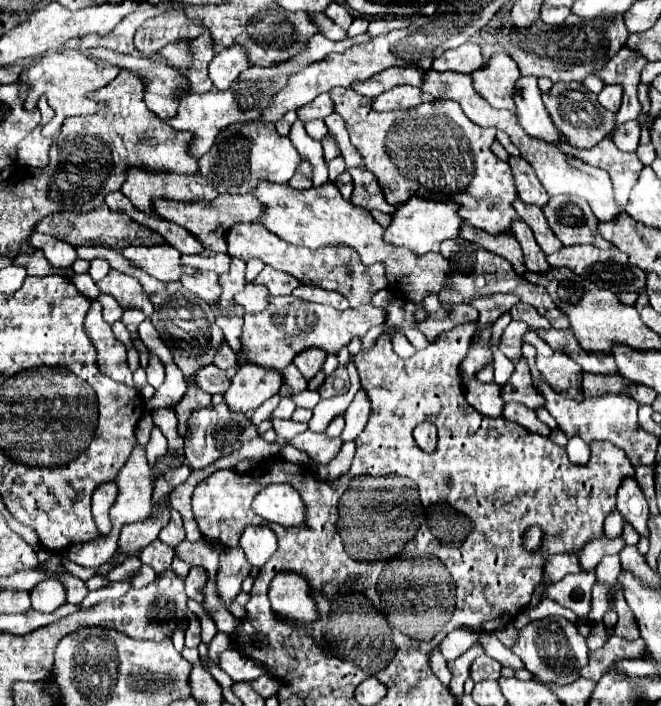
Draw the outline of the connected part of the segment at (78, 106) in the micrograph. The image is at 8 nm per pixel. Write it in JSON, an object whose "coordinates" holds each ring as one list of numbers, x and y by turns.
{"coordinates":[[64,49,60,53,52,53,52,55,44,55,38,57,22,75,20,79,30,85,30,95,26,99,26,109,34,109,36,101,46,95,50,107,56,111,56,117,44,125,42,135,44,137,56,137,56,133,60,131,60,125,64,121,64,117,72,117,72,115,92,115,96,113,102,105,92,103,88,99,88,93,98,91,102,87,106,87,116,75,120,73,120,67,110,65,110,63,94,63,92,59,88,59,82,51,76,49]]}

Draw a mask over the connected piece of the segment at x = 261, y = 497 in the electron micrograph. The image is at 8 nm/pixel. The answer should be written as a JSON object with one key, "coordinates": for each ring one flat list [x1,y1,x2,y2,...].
{"coordinates":[[286,483,264,487,254,497,252,511,262,519,284,527,302,527,306,523,306,505,298,491]]}

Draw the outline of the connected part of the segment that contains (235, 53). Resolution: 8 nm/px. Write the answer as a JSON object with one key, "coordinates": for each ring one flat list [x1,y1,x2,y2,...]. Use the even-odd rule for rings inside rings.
{"coordinates":[[232,45,228,49,222,49,220,53,216,53,216,57,212,59,208,67,214,89,226,91,240,77,240,73,248,67,252,67,252,63,242,45]]}

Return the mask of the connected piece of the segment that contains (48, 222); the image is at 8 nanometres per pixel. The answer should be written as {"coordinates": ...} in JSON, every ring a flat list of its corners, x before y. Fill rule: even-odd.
{"coordinates":[[108,205,98,207,90,213,56,213,56,215,48,215,46,219,42,219,42,223,38,223,36,231,46,233,46,235,54,235,58,239,64,239,66,243,72,243,74,247,80,245,104,245,110,249,124,249,128,245,158,245,158,243,166,243,166,239,144,227,138,225,136,221,132,221,126,213,118,213,112,211]]}

